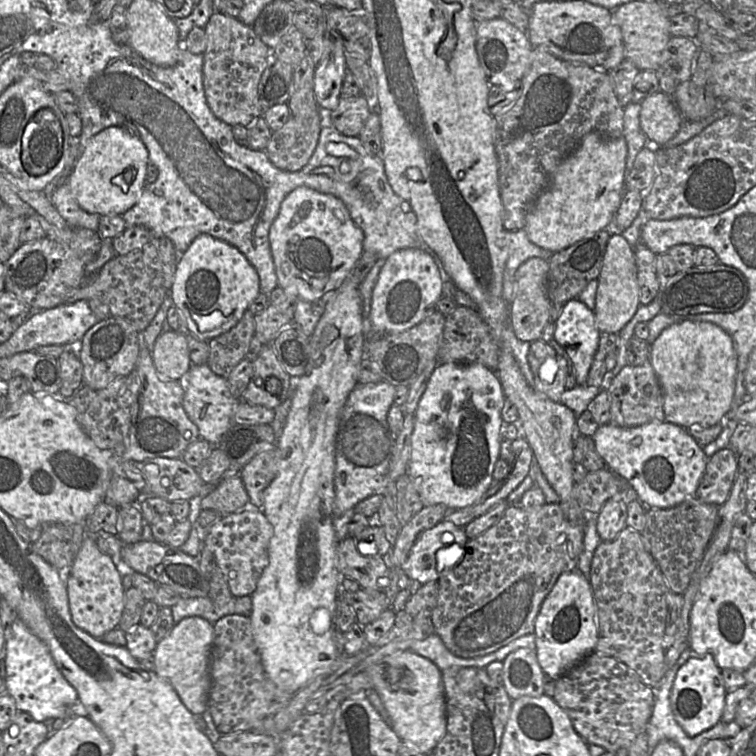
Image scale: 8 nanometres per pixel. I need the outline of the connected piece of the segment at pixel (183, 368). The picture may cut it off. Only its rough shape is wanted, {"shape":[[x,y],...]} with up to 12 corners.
{"shape":[[163,331],[152,360],[162,378],[178,381],[192,365],[187,337]]}

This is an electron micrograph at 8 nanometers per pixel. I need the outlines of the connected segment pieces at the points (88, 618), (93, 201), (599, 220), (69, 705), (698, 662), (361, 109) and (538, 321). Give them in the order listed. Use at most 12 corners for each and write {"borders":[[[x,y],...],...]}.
{"borders":[[[85,536],[66,580],[78,628],[102,638],[125,607],[122,565]],[[122,127],[93,136],[67,177],[80,207],[123,215],[149,153]],[[586,134],[527,213],[556,253],[604,230],[626,191],[624,136]],[[4,631],[6,688],[36,721],[88,716],[47,646]],[[713,655],[689,658],[671,692],[689,736],[721,721],[728,694]],[[362,96],[340,97],[330,120],[356,137],[371,113]],[[533,257],[515,273],[509,323],[524,342],[551,322],[549,261]]]}

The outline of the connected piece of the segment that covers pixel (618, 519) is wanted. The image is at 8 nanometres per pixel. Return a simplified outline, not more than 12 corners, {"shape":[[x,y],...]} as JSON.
{"shape":[[607,500],[596,515],[602,541],[614,540],[626,525],[627,503]]}

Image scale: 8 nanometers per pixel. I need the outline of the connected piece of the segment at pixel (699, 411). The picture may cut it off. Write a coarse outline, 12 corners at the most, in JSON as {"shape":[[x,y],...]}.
{"shape":[[709,322],[665,329],[650,346],[665,421],[721,423],[737,353]]}

